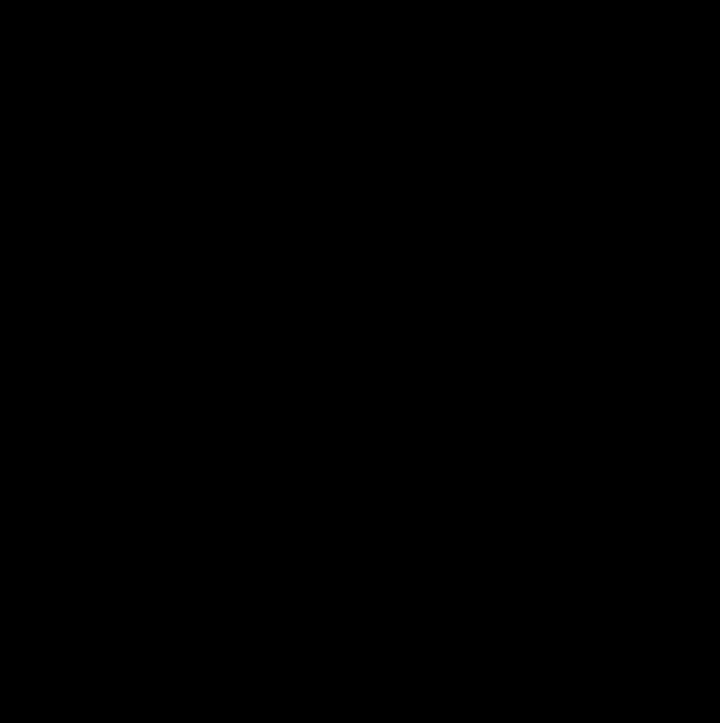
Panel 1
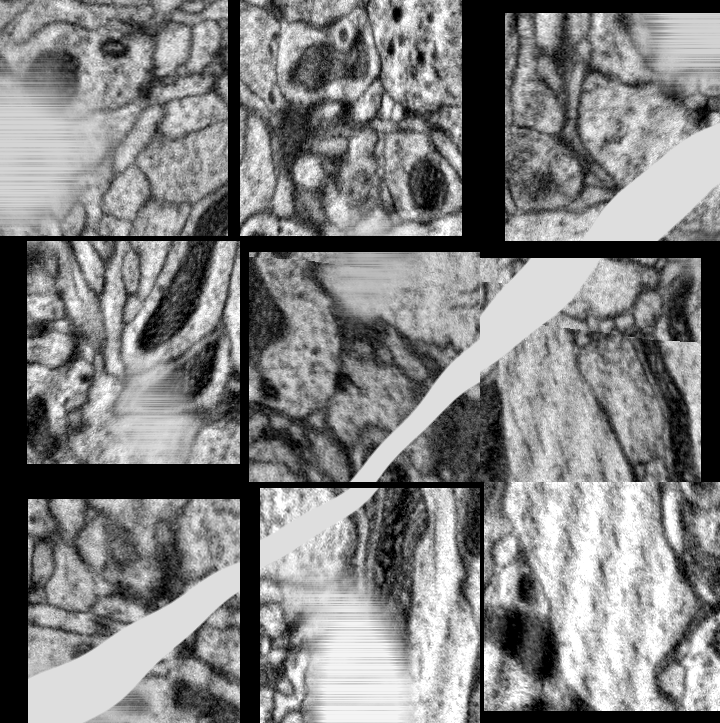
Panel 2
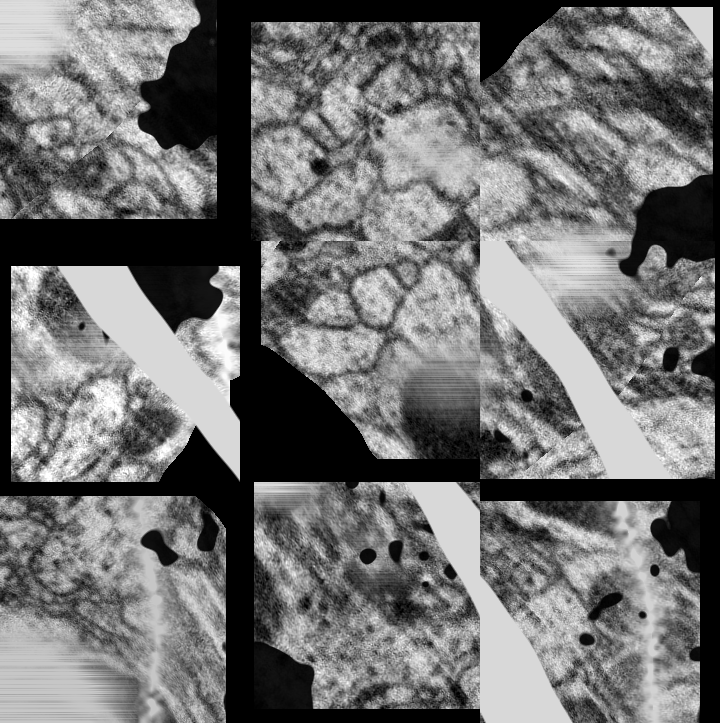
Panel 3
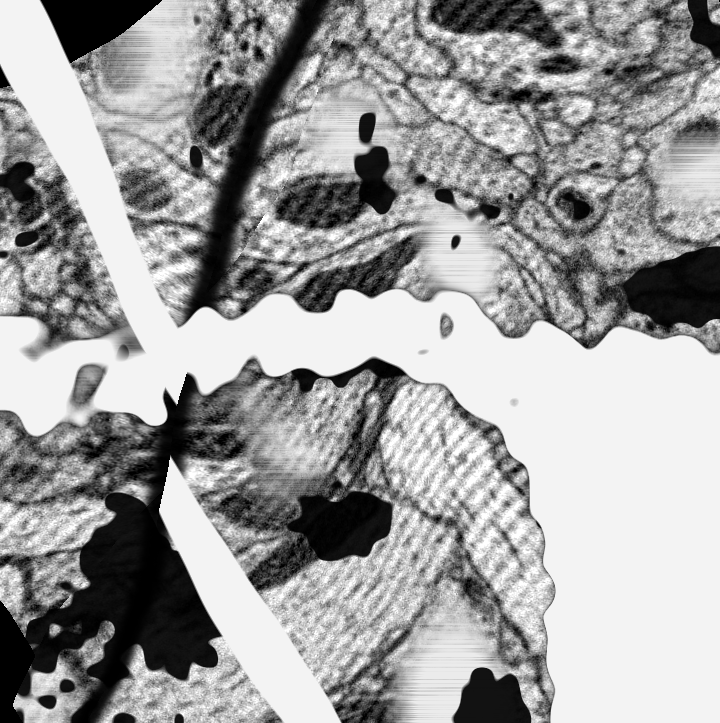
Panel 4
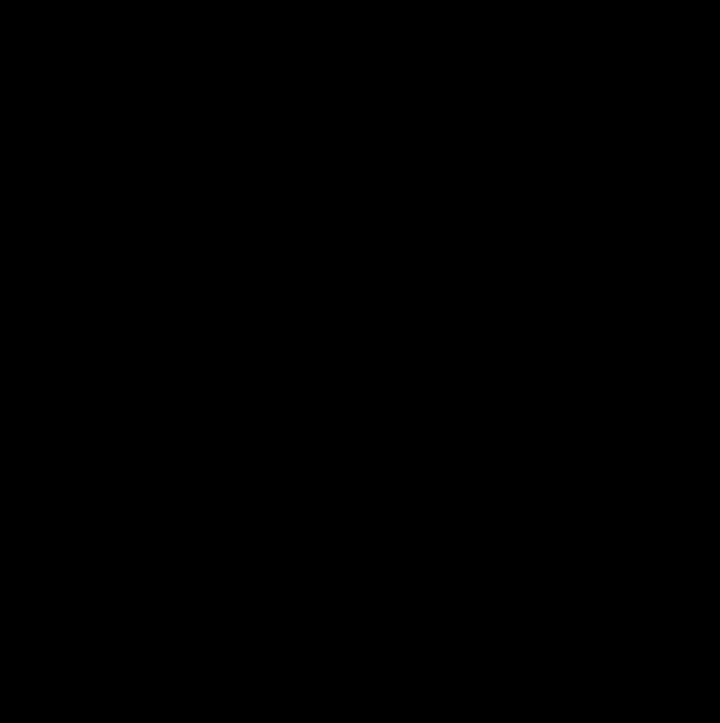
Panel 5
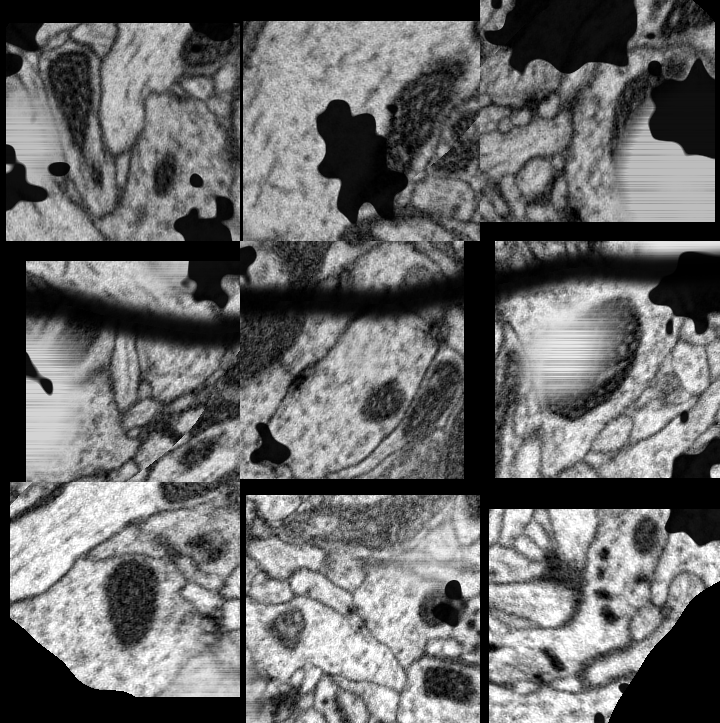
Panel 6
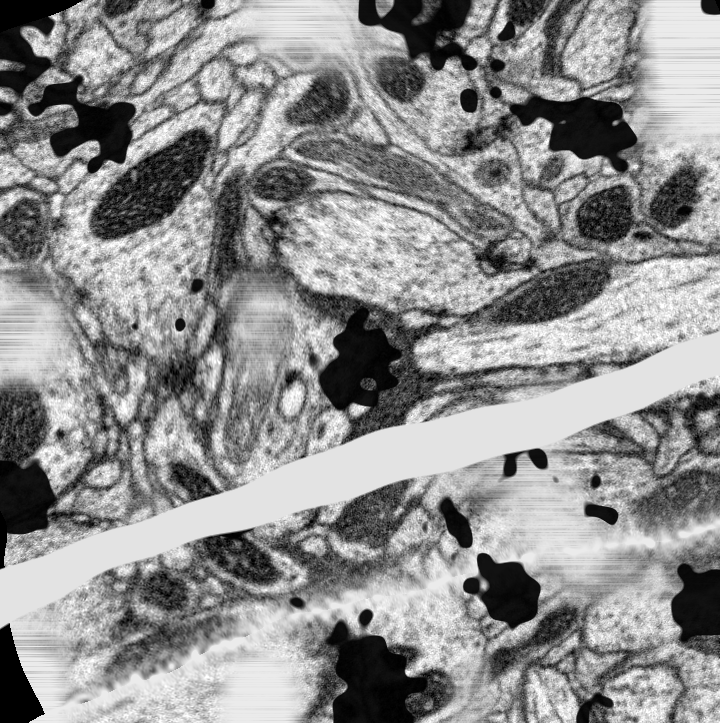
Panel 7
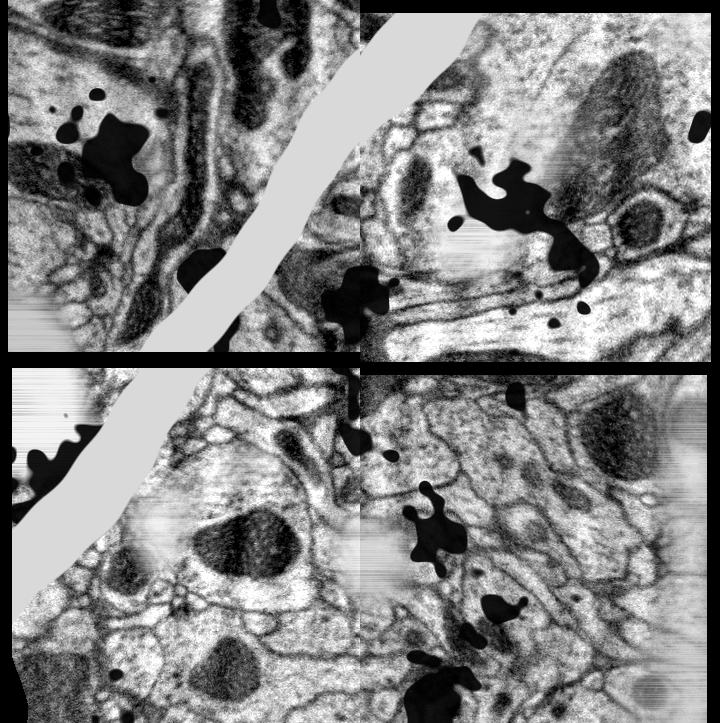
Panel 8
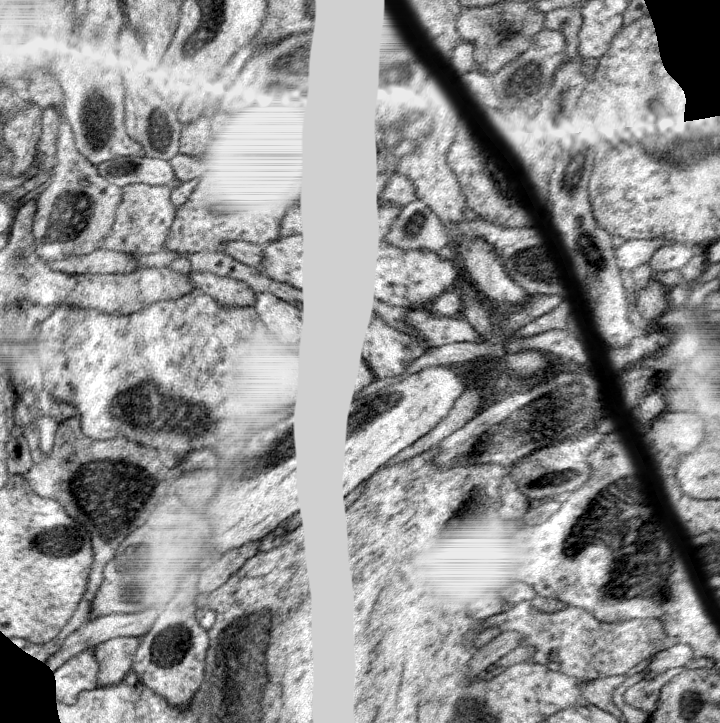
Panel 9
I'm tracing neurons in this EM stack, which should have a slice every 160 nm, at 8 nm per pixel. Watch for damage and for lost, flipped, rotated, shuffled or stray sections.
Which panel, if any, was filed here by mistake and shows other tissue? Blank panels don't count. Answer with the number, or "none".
3

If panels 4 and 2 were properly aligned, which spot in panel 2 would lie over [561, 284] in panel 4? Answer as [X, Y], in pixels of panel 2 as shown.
[351, 107]

